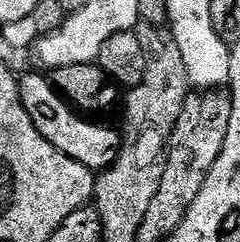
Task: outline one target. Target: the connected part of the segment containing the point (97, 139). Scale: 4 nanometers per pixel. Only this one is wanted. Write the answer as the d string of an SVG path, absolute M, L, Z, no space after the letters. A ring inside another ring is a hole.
M27 75L19 79L19 92L21 101L25 105L25 113L33 117L33 125L61 153L73 157L81 165L85 165L90 171L102 173L117 161L119 148L123 145L122 134L111 127L102 127L99 123L90 123L90 118L84 117L78 110L73 109L58 91L55 90L50 78L43 75Z

